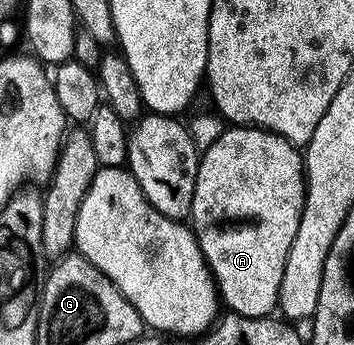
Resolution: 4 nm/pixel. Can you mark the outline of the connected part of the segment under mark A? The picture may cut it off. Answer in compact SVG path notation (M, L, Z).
M229 125L224 134L218 136L214 144L200 155L198 180L194 188L194 200L190 215L190 226L196 236L200 251L208 261L208 268L216 280L216 288L223 305L233 314L240 314L243 318L266 318L277 309L280 300L280 285L286 268L286 256L290 252L290 244L294 244L294 236L298 232L298 224L304 207L304 160L301 151L291 142L287 142L281 134L273 130L261 130L258 126Z

